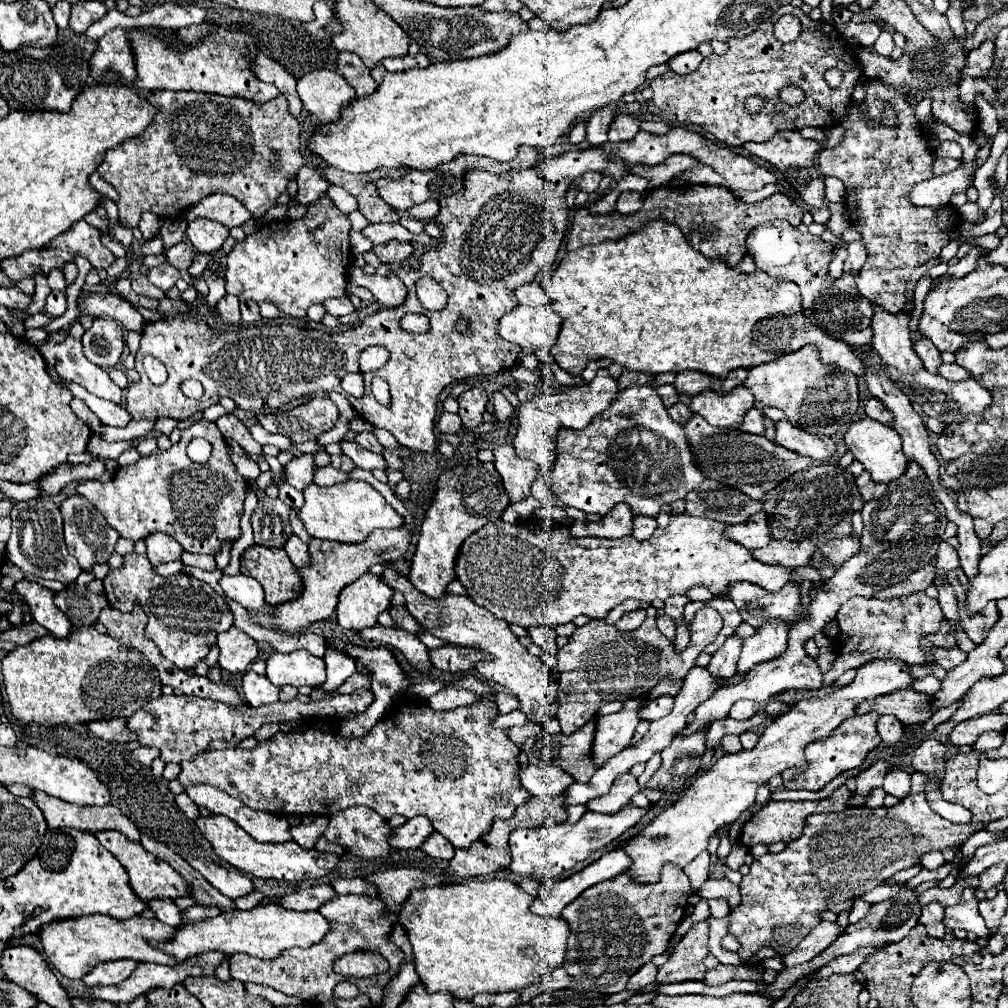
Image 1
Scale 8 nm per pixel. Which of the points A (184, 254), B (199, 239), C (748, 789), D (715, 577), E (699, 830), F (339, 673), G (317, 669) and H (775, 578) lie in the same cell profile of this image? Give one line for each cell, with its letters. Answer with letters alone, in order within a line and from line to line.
A
B
C E
D H
F
G

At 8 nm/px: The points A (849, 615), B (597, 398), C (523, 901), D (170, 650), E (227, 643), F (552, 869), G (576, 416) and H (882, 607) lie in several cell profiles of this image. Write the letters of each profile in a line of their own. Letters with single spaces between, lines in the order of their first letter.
A H
B G
C
D
E
F

